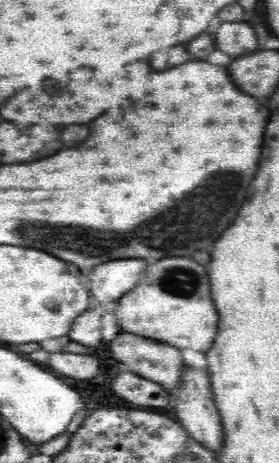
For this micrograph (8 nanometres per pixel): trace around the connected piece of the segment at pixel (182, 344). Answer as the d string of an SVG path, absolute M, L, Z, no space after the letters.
M190 257L161 259L155 264L148 264L147 274L139 284L114 302L113 314L117 320L119 334L137 335L140 338L155 340L181 350L191 348L206 353L213 344L219 315L211 298L208 284L207 266L195 262Z

